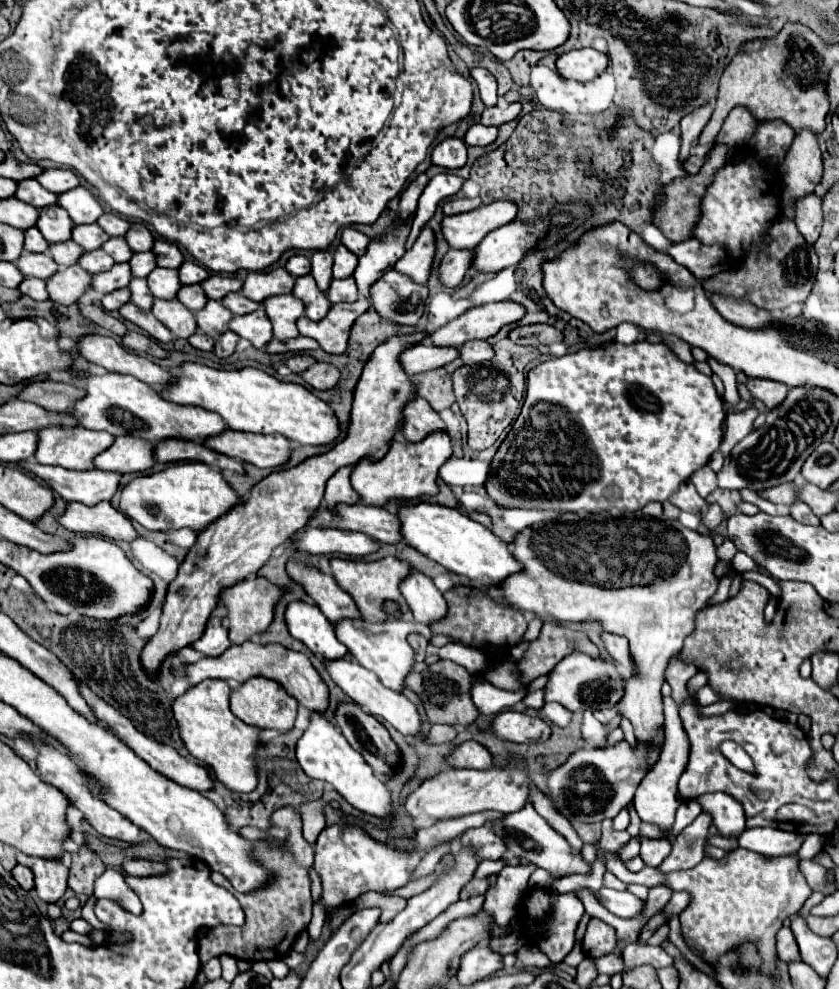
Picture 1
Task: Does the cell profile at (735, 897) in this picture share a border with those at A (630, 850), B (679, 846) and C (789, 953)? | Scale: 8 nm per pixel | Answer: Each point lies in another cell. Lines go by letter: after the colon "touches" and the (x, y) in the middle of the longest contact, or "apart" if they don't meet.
A: touches (620, 858)
B: touches (679, 870)
C: touches (774, 943)

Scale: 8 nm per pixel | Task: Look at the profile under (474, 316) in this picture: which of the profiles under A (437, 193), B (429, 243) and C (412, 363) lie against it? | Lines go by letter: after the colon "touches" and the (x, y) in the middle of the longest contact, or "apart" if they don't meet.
A: apart
B: apart
C: touches (441, 344)

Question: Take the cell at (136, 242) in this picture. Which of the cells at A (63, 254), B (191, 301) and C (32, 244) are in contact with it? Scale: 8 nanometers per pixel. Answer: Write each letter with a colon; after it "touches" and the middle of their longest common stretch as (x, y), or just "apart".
A: apart
B: apart
C: apart

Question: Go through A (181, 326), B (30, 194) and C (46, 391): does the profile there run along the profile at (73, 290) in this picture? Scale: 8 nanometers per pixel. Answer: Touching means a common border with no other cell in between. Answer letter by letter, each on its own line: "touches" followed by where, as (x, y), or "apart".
A: apart
B: apart
C: apart

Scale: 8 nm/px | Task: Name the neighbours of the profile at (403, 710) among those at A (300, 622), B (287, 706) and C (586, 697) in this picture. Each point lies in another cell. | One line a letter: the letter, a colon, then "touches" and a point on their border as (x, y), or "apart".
A: touches (337, 659)
B: apart
C: apart

